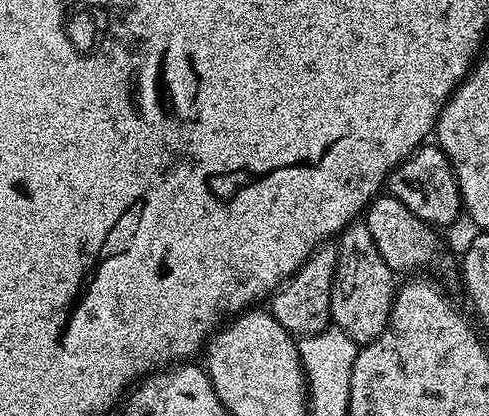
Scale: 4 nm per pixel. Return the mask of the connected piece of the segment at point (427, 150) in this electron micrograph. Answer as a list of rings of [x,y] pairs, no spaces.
[[[424,145],[417,148],[407,160],[392,169],[387,176],[386,190],[413,213],[413,217],[421,217],[431,227],[444,229],[450,223],[461,219],[463,198],[459,192],[459,182],[450,157],[437,145]]]

